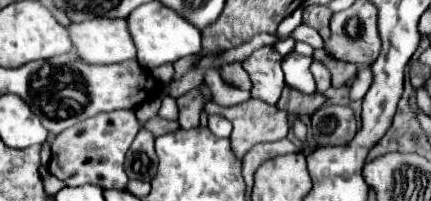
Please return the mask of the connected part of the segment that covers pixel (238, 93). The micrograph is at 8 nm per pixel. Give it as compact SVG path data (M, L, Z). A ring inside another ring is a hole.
M208 70L206 76L204 76L204 82L206 82L206 84L210 86L210 90L212 90L212 100L218 102L218 104L222 104L222 106L234 106L251 98L249 91L228 86L228 84L220 78L220 72L218 72L218 70Z

